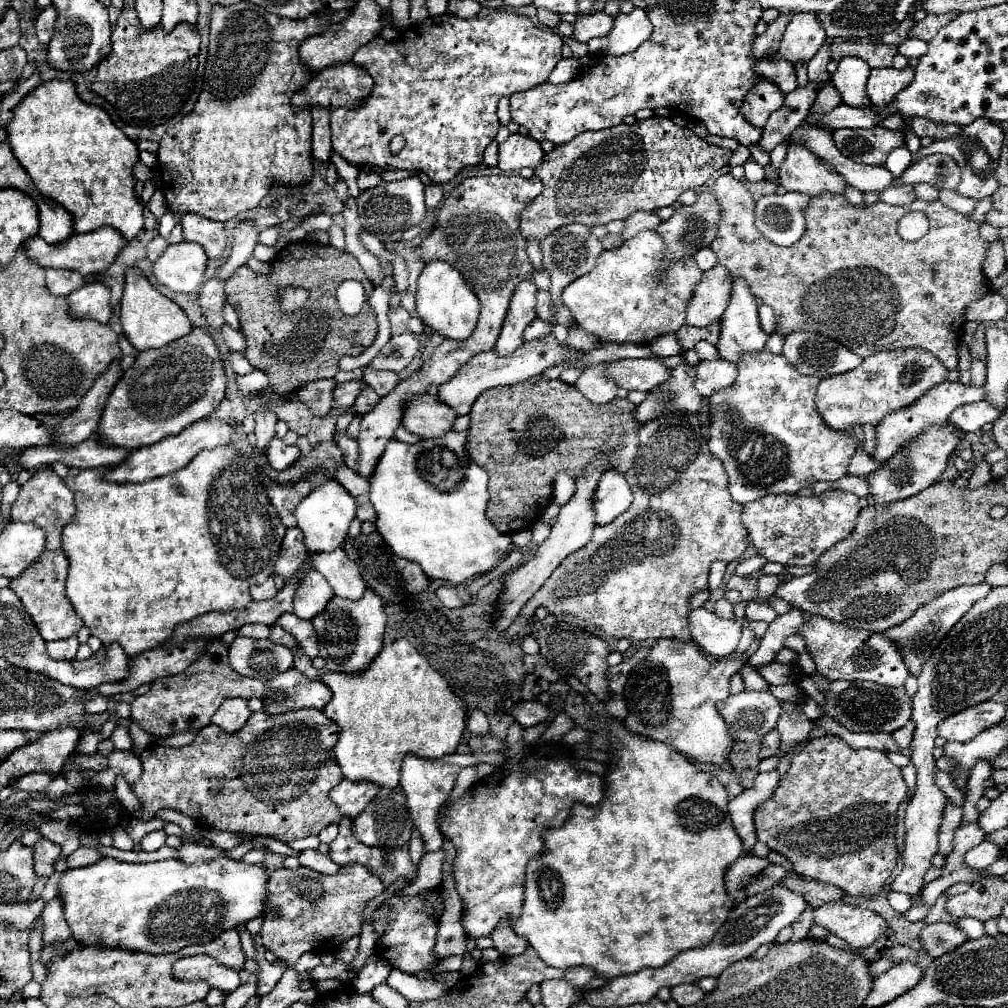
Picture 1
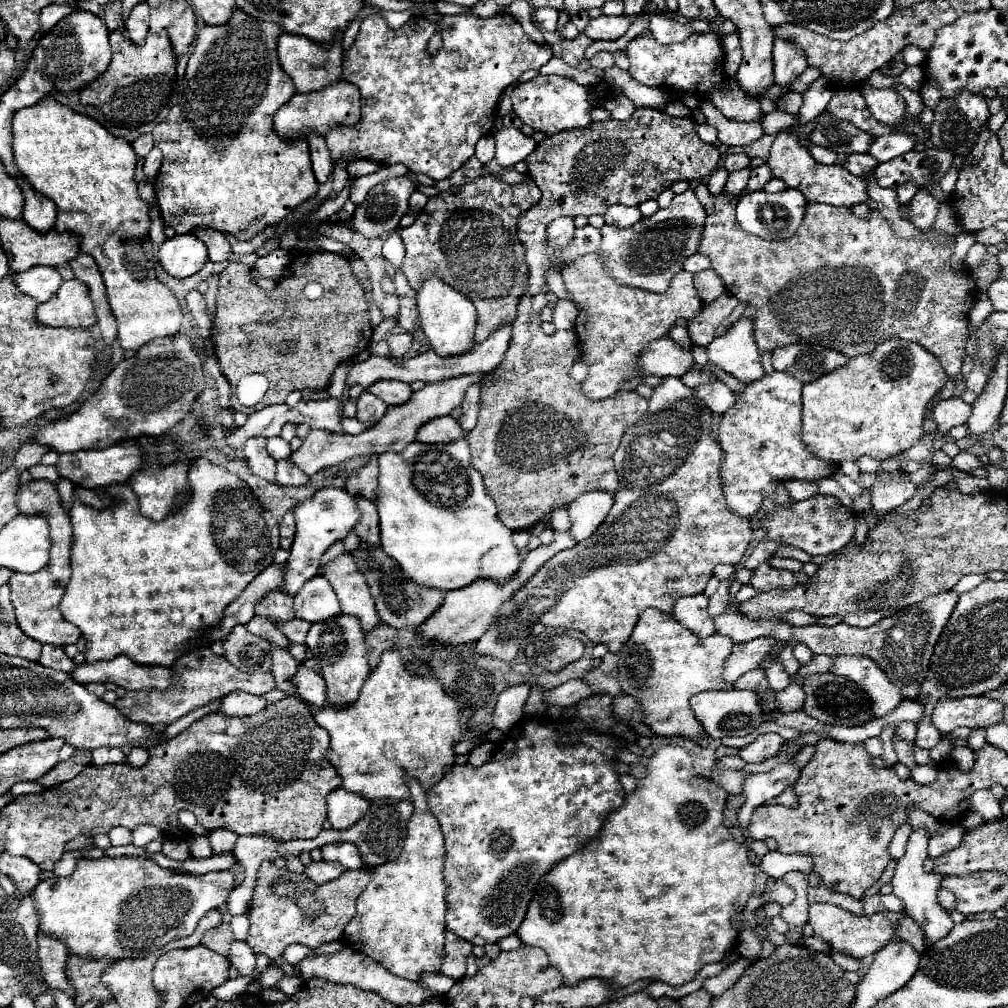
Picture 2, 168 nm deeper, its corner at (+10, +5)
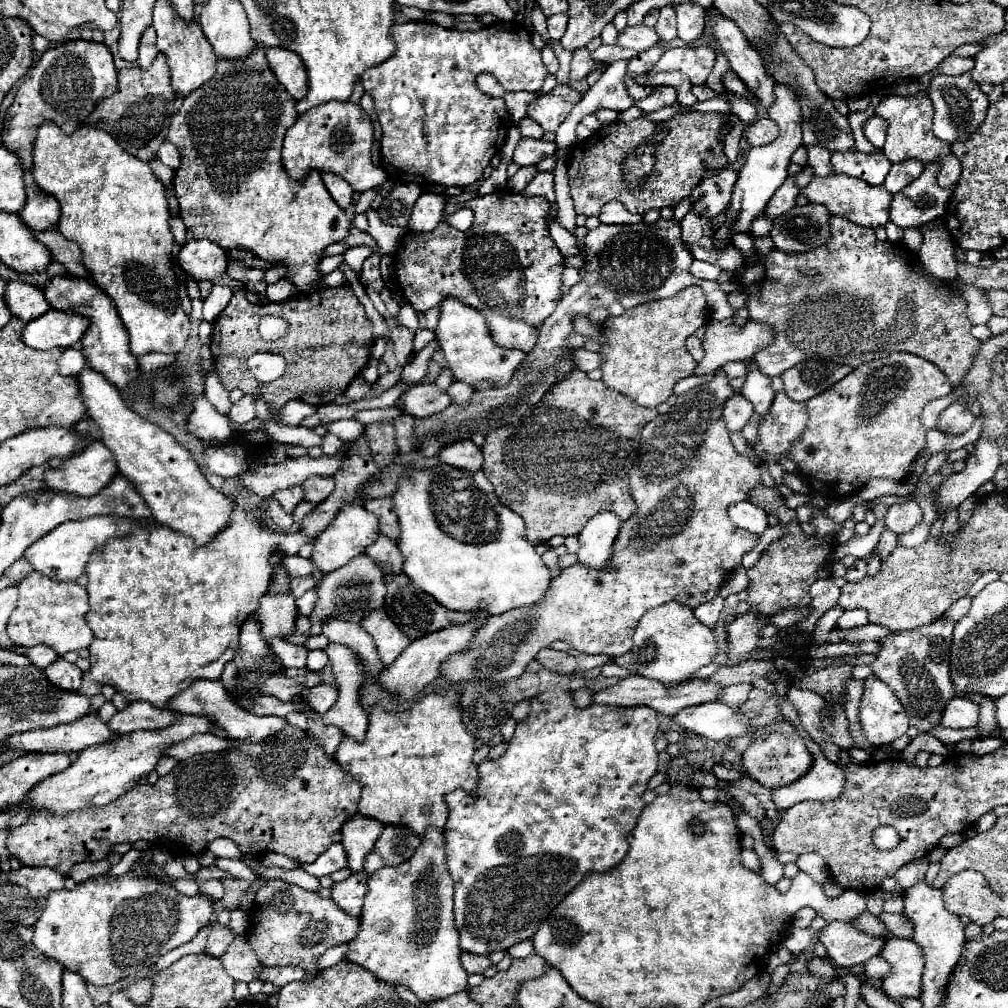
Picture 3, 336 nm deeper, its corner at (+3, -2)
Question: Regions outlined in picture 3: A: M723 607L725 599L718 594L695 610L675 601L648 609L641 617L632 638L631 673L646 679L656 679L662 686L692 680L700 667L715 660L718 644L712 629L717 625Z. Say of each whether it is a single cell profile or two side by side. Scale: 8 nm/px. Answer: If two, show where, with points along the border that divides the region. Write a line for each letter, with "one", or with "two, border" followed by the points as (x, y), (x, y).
A: two, border (694, 610), (693, 613), (711, 630)

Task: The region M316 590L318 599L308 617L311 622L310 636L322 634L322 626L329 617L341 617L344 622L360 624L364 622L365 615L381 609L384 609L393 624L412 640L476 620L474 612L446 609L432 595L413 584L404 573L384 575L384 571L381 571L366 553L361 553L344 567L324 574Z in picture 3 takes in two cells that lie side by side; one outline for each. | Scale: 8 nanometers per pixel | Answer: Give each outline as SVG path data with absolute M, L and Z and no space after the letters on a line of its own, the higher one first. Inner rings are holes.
M361 553L344 567L324 574L316 590L318 599L308 619L311 622L310 636L322 634L322 626L329 617L341 617L344 622L360 624L364 616L384 609L386 597L384 571L366 553Z
M400 573L400 575L387 575L385 577L385 585L384 611L392 619L393 624L397 625L398 629L412 640L420 639L425 637L425 635L444 630L447 627L461 626L476 620L474 612L460 612L446 609L432 595L428 595L420 587L417 587L416 584L413 584L413 581L404 573Z

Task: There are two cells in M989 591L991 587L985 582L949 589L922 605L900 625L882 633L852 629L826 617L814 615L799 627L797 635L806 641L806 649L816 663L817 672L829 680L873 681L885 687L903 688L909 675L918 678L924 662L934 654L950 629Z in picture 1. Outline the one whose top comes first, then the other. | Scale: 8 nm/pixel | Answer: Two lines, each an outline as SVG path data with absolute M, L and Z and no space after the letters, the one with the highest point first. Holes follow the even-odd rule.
M985 582L961 585L961 587L955 587L955 589L949 589L947 592L941 593L936 599L932 599L928 604L922 605L912 617L906 619L900 625L882 632L884 637L896 644L900 654L903 655L904 664L907 665L909 675L918 678L924 662L928 661L929 657L934 654L934 650L948 635L950 629L966 615L974 603L984 598L989 591L991 591L991 587Z
M814 615L799 627L797 635L806 641L806 649L816 663L817 672L831 681L873 681L885 687L903 688L908 679L909 672L904 664L903 655L896 644L881 632L852 629L826 617Z

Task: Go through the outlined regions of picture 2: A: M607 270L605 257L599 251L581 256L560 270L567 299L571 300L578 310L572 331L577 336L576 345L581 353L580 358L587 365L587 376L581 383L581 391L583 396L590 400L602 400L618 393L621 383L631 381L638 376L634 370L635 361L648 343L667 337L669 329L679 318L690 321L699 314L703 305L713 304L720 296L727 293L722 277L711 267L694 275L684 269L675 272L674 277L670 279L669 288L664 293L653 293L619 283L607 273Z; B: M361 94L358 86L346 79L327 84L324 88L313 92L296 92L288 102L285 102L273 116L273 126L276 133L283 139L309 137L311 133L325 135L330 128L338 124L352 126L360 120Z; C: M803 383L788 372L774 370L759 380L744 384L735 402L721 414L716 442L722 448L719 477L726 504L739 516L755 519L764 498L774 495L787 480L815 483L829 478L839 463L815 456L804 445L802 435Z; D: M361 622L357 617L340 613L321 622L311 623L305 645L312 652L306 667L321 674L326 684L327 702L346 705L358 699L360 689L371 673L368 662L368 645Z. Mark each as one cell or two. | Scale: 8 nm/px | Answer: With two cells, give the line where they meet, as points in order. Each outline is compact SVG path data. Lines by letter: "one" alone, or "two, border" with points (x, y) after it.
A: two, border (693, 275), (693, 288), (698, 299), (703, 304)
B: one
C: one
D: one

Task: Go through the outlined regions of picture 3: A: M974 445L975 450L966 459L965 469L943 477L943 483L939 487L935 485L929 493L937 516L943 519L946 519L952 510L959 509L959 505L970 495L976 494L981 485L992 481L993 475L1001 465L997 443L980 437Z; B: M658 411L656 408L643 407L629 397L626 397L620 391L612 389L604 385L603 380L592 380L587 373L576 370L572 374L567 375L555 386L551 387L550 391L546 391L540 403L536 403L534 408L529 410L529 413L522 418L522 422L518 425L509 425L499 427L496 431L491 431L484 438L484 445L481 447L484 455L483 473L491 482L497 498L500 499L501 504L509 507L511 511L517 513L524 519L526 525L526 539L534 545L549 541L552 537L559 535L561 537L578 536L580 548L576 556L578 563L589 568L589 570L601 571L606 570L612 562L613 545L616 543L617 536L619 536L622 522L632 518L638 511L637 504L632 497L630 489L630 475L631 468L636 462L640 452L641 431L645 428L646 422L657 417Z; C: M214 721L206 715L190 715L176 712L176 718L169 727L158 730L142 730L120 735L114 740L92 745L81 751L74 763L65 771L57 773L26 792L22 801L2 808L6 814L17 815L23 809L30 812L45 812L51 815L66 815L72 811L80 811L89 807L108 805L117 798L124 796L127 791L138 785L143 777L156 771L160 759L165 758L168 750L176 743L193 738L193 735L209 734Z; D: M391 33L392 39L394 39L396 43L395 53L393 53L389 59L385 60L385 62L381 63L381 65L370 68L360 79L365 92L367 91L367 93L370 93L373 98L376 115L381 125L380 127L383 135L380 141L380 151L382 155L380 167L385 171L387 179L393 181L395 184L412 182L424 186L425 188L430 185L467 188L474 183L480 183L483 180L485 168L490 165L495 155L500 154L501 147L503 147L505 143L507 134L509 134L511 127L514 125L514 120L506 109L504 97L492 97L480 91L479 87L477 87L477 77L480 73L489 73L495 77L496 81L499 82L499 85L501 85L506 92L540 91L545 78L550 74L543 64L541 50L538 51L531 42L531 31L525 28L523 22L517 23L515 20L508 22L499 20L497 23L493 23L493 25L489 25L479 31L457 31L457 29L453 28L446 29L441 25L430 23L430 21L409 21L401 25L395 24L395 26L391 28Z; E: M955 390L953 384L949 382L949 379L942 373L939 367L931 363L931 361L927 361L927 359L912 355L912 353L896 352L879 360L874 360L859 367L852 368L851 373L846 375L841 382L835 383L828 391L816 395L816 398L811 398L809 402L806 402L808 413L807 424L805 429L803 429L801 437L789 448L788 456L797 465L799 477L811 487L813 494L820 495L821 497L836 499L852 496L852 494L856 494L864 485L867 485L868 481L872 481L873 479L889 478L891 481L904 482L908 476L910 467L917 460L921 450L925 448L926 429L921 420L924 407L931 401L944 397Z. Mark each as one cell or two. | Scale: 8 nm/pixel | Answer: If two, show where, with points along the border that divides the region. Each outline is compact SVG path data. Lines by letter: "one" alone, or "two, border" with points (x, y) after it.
A: one
B: two, border (622, 521), (610, 510), (601, 510), (582, 527), (578, 536)
C: one
D: one
E: one

